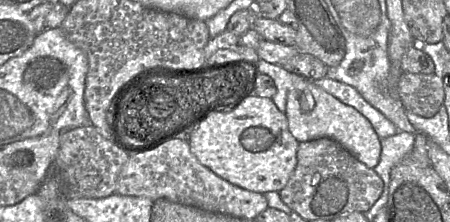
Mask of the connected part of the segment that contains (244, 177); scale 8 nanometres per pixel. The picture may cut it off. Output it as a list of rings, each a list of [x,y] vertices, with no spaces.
[[[250,96],[231,112],[212,112],[189,136],[189,146],[198,161],[220,178],[242,189],[265,194],[280,192],[289,181],[297,165],[299,142],[291,134],[288,120],[270,98]]]

